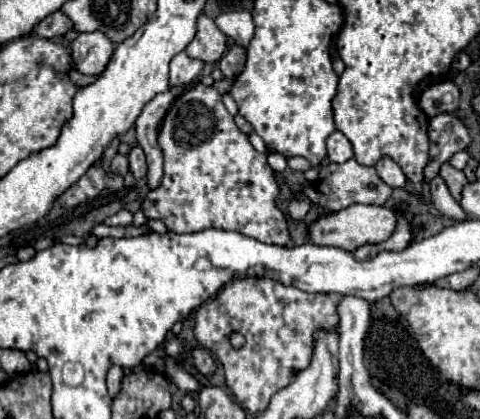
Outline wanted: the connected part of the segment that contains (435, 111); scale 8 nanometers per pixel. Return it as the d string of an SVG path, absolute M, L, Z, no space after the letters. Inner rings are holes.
M440 81L430 85L418 99L420 109L428 117L436 117L440 113L458 113L460 91L452 81Z

